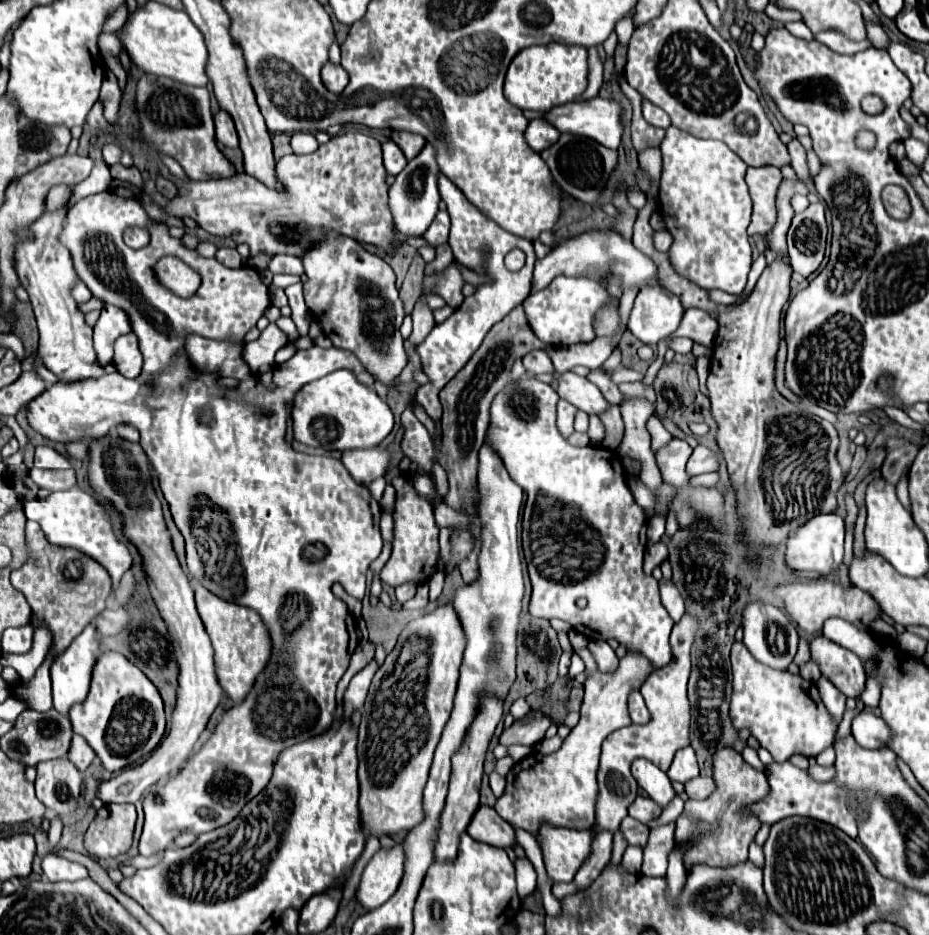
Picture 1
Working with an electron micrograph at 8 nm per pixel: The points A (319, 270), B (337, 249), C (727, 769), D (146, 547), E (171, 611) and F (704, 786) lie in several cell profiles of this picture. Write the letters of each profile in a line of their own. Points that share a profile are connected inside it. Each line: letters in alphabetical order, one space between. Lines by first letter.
A B
C
D E
F

